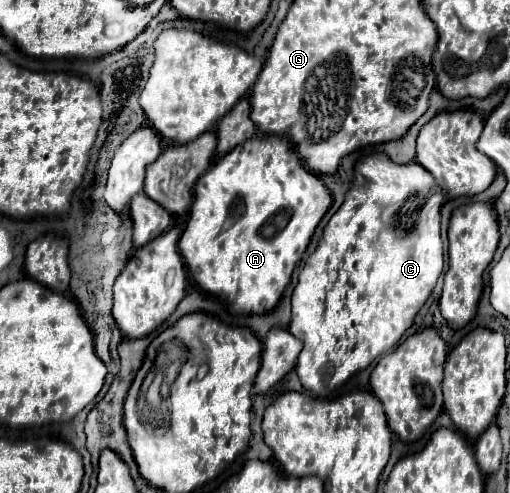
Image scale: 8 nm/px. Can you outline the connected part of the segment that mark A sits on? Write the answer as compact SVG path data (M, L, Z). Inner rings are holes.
M283 136L251 138L219 158L195 184L195 198L187 226L179 238L179 250L193 280L209 294L227 302L231 314L267 314L291 282L293 268L309 246L309 240L331 206L325 184L305 170L299 156Z

